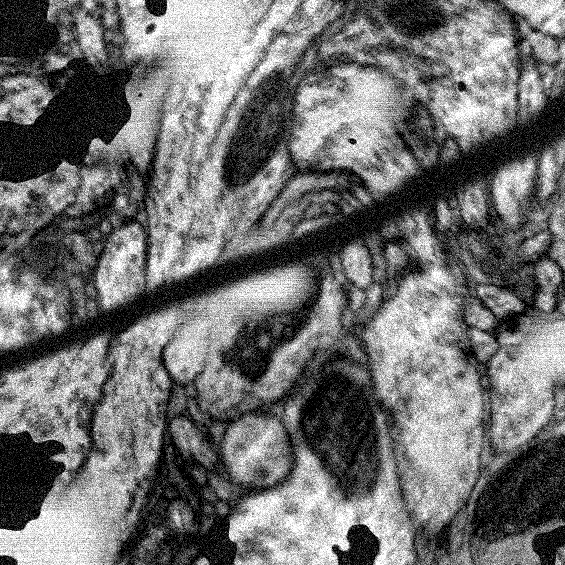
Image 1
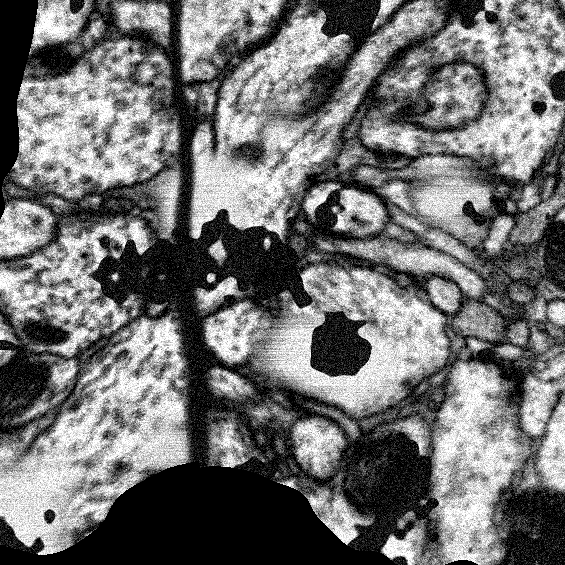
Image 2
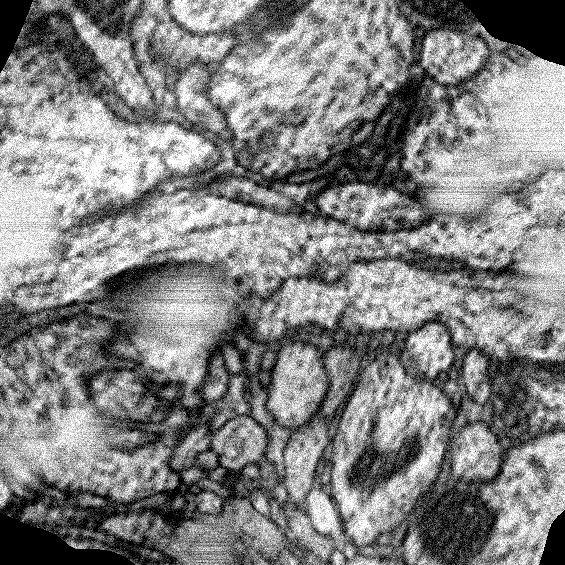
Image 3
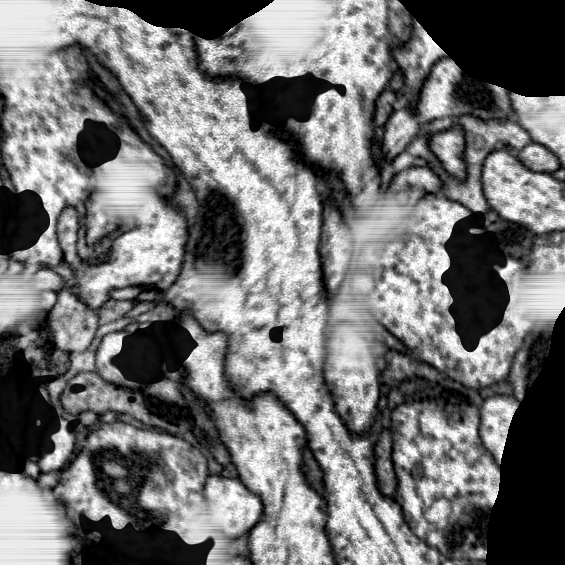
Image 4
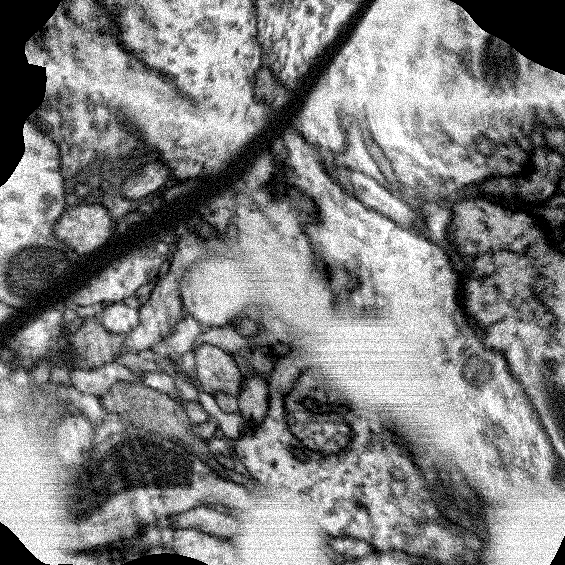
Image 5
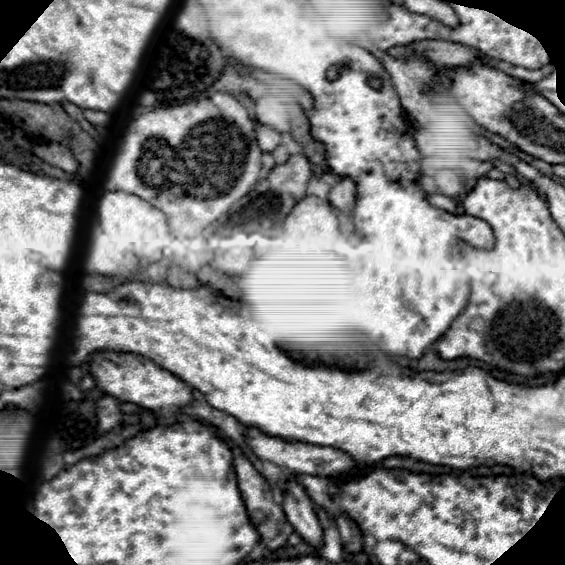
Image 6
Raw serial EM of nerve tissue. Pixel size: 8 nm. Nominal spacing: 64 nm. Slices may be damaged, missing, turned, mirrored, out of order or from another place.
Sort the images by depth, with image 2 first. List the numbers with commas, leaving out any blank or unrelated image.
2, 5, 3, 4, 1, 6

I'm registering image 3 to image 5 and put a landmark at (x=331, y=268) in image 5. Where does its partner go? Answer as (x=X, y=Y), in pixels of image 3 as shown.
(x=262, y=274)

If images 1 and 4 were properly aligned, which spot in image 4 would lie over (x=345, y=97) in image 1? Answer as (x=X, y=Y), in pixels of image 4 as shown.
(x=153, y=221)

